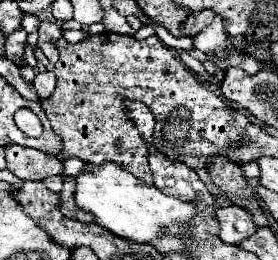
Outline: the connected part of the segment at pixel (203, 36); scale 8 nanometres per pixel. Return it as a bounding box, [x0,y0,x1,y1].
[193,16,261,74]

